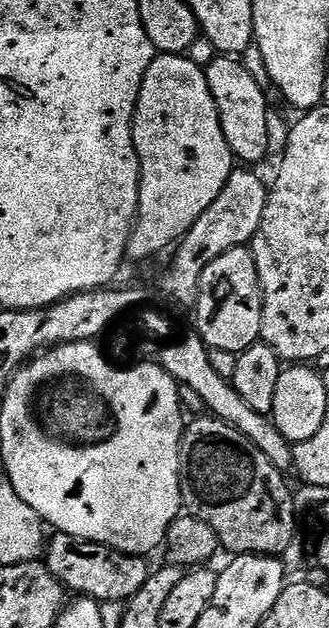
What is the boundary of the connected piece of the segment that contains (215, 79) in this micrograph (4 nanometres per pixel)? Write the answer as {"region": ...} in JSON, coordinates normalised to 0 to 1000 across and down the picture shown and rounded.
{"region":[[[663,88],[617,113],[708,252],[745,264],[778,266],[815,244],[815,154],[787,126],[729,97],[739,96],[705,88]]]}

